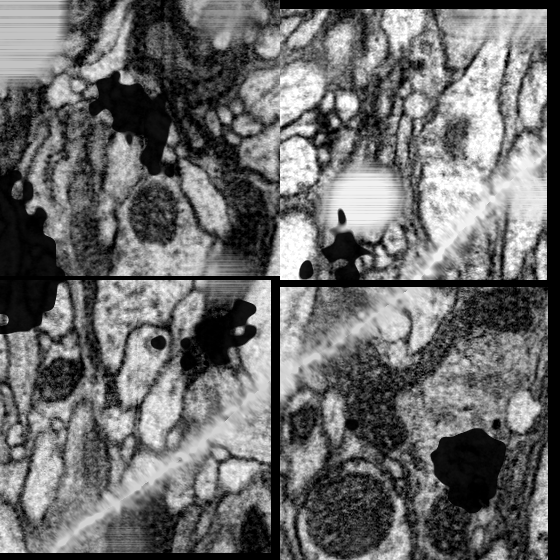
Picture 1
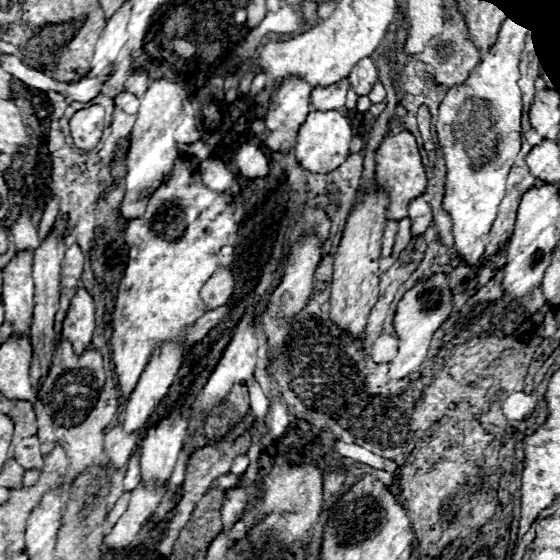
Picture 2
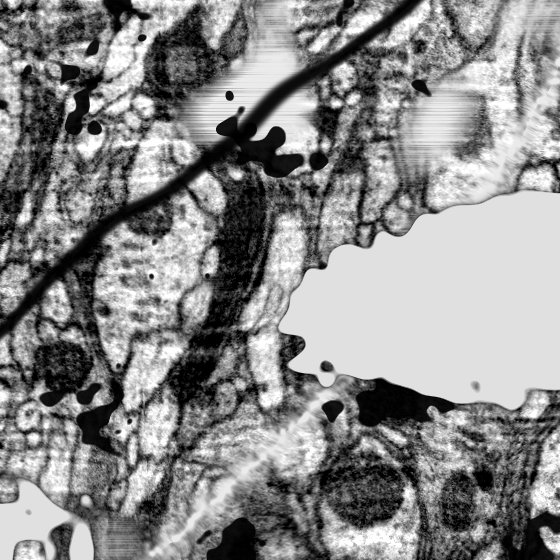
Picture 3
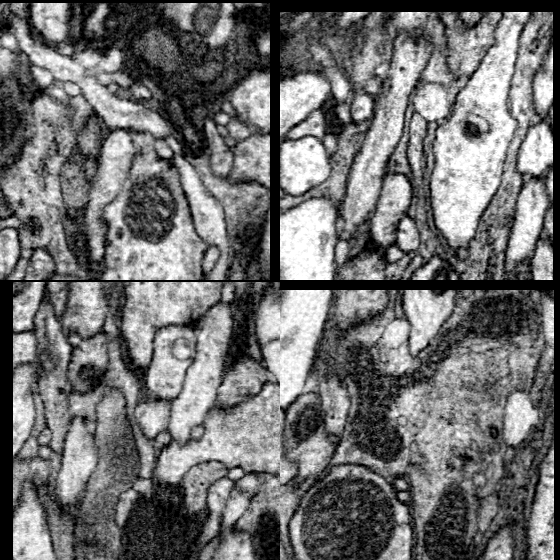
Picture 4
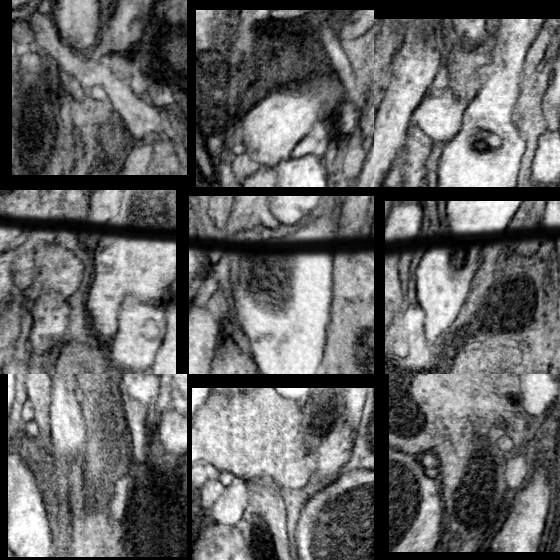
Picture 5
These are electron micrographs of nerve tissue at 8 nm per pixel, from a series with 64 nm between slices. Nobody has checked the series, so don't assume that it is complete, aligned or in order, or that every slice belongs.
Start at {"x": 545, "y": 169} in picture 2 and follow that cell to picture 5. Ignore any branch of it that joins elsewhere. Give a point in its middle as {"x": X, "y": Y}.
{"x": 552, "y": 158}

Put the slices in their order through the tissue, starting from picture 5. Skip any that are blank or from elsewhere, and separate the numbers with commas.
5, 4, 1, 3, 2

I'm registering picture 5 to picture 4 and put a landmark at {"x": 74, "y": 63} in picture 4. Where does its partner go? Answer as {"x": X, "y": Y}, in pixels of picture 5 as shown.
{"x": 101, "y": 67}

